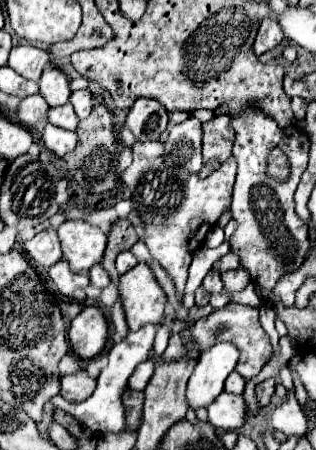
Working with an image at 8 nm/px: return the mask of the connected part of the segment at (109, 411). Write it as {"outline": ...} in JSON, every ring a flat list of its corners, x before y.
{"outline":[[152,324,140,328,138,332,128,332,128,336,122,342,118,342,108,352,108,364,100,372,98,386,96,386,94,394,88,400,84,400,80,404,70,404,62,396,54,396,50,402,56,408,62,408,68,414,72,414,74,418,78,418,92,434,118,434,118,432,126,432,126,414,124,414,122,396,128,390,128,378,132,376,136,366,148,360,148,354,152,350,152,342,154,342,154,334,156,334,156,328]]}

